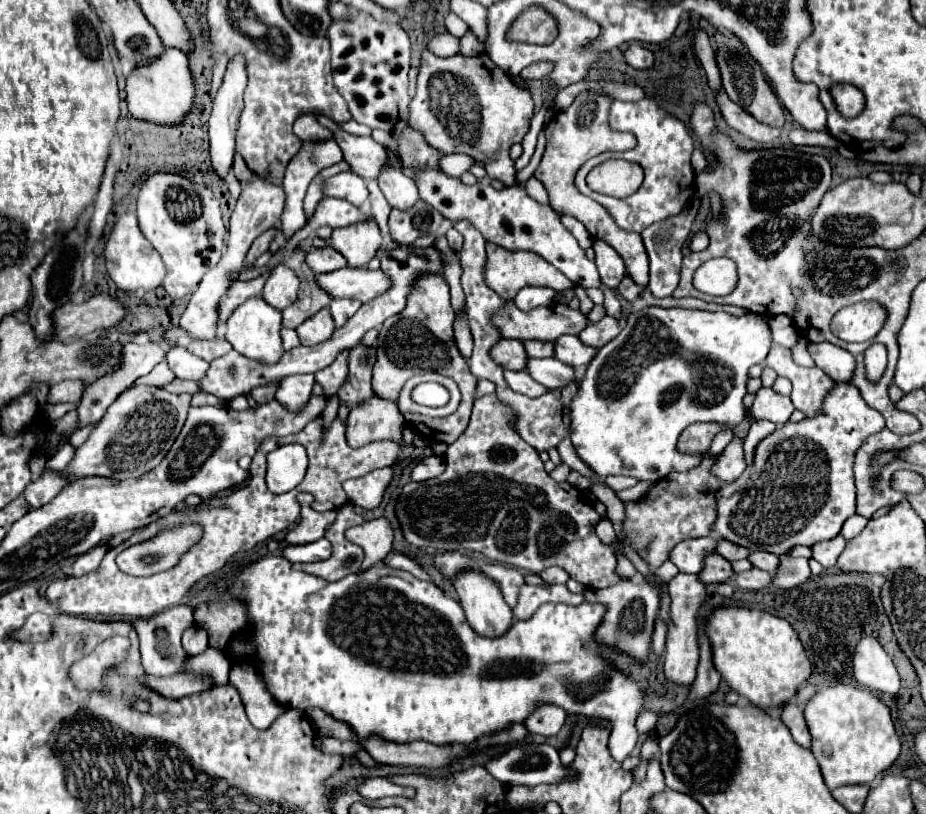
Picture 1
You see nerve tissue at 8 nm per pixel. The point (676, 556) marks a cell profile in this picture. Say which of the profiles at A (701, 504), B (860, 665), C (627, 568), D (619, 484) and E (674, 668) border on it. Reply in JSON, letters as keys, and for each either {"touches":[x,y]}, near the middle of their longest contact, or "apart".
{"A":{"touches":[686,538]},"B":"apart","C":"apart","D":"apart","E":{"touches":[687,572]}}

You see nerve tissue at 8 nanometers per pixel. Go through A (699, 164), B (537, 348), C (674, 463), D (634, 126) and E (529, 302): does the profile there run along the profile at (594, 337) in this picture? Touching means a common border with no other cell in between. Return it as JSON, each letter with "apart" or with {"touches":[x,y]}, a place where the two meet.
{"A":"apart","B":"apart","C":{"touches":[611,340]},"D":"apart","E":"apart"}

